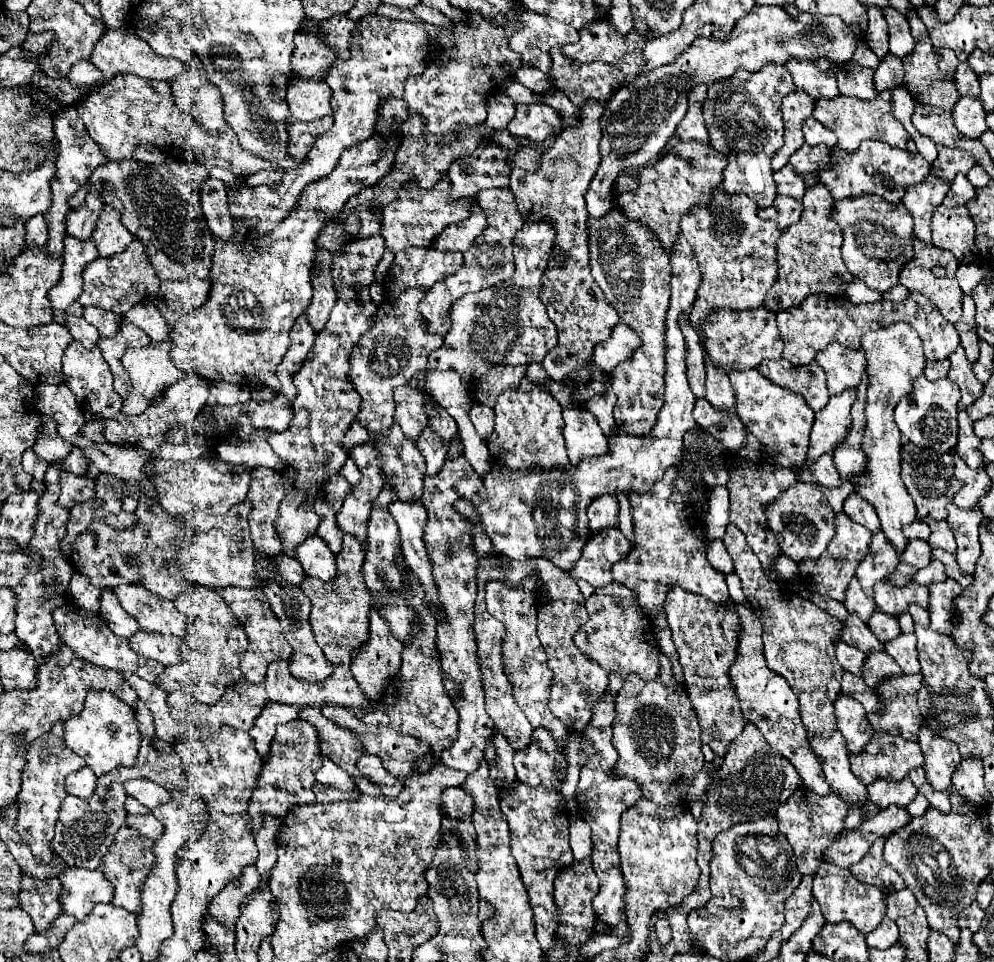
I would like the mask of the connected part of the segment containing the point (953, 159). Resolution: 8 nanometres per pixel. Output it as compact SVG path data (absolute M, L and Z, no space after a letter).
M940 147L938 149L938 157L932 163L930 175L936 175L936 179L944 179L944 181L950 183L954 179L954 175L958 175L958 173L964 173L966 175L974 163L976 161L966 151Z

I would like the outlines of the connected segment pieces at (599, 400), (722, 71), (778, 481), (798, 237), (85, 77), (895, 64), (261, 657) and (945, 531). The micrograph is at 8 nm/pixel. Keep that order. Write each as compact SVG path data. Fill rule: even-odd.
M610 385L606 387L604 397L592 397L586 403L586 409L598 419L598 425L602 427L604 435L610 435L614 431L616 423L614 415L612 415L612 409L614 409L615 403L616 395L612 395L612 387Z
M756 5L752 13L736 23L728 39L694 39L694 43L672 63L662 65L648 75L638 75L630 85L618 89L604 107L600 121L602 163L586 193L590 217L598 219L612 209L612 183L624 169L642 167L660 157L662 149L672 139L676 125L686 113L688 91L698 83L712 85L714 81L728 79L728 75L736 73L736 69L758 71L768 63L786 65L788 59L812 61L824 57L832 63L844 63L852 59L856 45L856 33L840 17L816 17L800 13L798 19L792 19L780 5Z
M748 433L746 447L740 449L734 455L734 459L738 461L738 469L730 473L730 481L726 485L728 491L730 491L730 523L734 523L746 535L748 545L752 547L756 557L760 559L766 575L772 581L780 581L780 579L770 575L770 563L774 561L776 555L780 555L780 547L778 547L776 537L768 529L766 515L764 515L764 505L774 501L792 483L796 483L796 473L794 473L794 469L786 469L786 467L782 467L778 463L766 463L768 461L768 453L762 449L760 441L756 437L752 437L750 433Z
M818 183L806 191L802 203L804 203L804 211L802 211L800 221L790 225L788 229L784 229L780 235L778 279L770 287L770 291L762 303L764 307L768 307L768 311L774 311L774 313L778 313L780 309L788 309L792 305L798 305L810 293L838 295L840 293L840 279L856 279L844 267L844 261L840 255L842 233L830 217L834 197L828 193L828 189L822 183Z
M80 59L80 63L76 63L66 79L72 83L72 85L90 85L90 83L102 83L102 71L94 65L90 65L88 59Z
M888 53L884 59L880 59L880 65L874 71L874 87L878 93L884 89L900 87L902 77L904 77L902 61L898 57L894 57L892 53Z
M262 585L250 587L250 589L240 589L240 587L224 587L220 589L220 595L228 603L228 607L234 611L234 615L240 619L240 623L246 629L248 635L248 651L244 653L240 661L240 671L244 679L252 683L260 683L266 676L268 664L278 661L278 659L290 659L292 657L292 647L288 647L288 641L284 639L280 631L280 621L276 615L272 615L272 607L268 607L268 599L264 599L264 589Z
M924 519L930 529L932 529L932 535L928 539L928 545L932 549L944 549L944 551L950 551L954 553L956 551L956 541L954 541L954 535L948 527L946 521L936 521L936 519Z

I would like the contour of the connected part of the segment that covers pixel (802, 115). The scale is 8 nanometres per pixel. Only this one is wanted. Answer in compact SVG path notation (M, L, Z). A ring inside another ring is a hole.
M794 91L782 99L782 115L784 115L784 145L780 151L772 155L772 169L778 171L790 159L790 155L804 145L802 137L802 121L812 115L814 99L804 95L804 91Z

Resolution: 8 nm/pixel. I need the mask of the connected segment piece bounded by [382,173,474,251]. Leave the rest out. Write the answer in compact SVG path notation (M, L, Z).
M440 173L440 179L430 189L420 189L416 181L408 181L398 187L398 197L390 201L382 211L382 237L386 245L394 251L402 251L406 247L430 247L434 237L450 223L464 221L468 217L468 207L472 207L472 199L454 201L450 197L450 183L446 173Z

